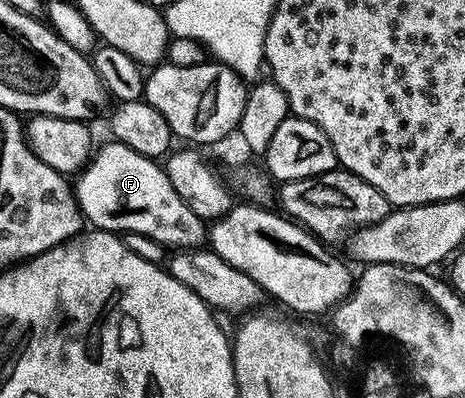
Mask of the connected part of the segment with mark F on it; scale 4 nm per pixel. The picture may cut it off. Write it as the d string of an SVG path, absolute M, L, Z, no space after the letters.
M108 140L99 150L100 147L74 178L76 203L89 227L107 230L117 236L141 233L164 248L200 248L205 245L205 219L190 212L186 200L174 192L170 176L157 159L147 158L115 140Z

